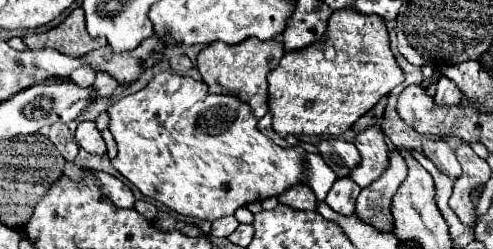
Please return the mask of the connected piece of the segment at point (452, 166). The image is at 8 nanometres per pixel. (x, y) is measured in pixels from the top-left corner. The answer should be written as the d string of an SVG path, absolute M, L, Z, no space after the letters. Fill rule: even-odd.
M424 137L422 139L422 149L424 149L424 155L444 173L448 175L452 181L460 179L462 175L462 167L452 151L452 147L442 141L440 137Z

